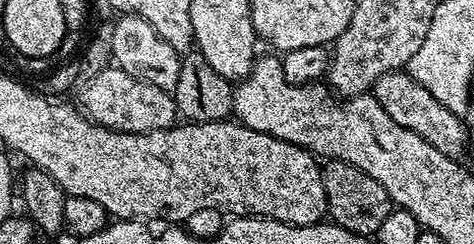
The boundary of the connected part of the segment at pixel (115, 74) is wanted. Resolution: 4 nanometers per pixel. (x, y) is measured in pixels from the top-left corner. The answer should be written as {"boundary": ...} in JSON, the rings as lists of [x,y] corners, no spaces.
{"boundary":[[[108,67],[90,78],[83,89],[81,108],[97,125],[104,125],[122,133],[148,133],[170,129],[179,117],[179,108],[175,106],[174,96],[153,83],[145,83],[124,69]]]}

